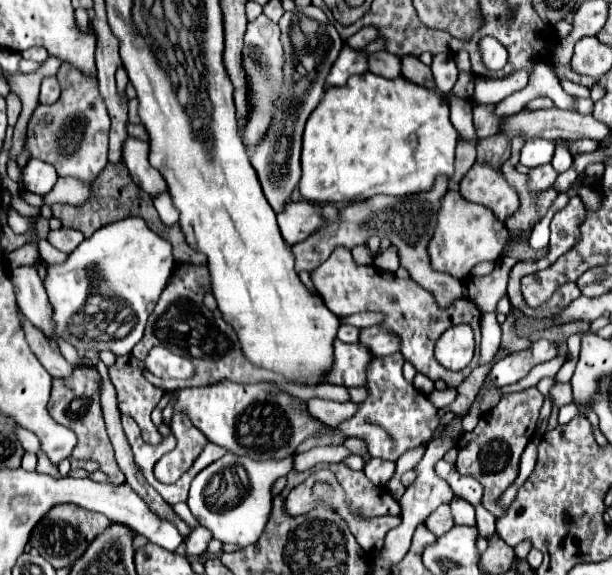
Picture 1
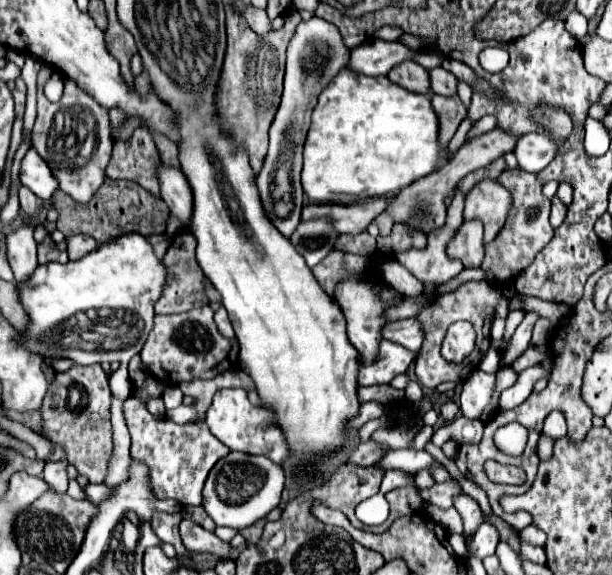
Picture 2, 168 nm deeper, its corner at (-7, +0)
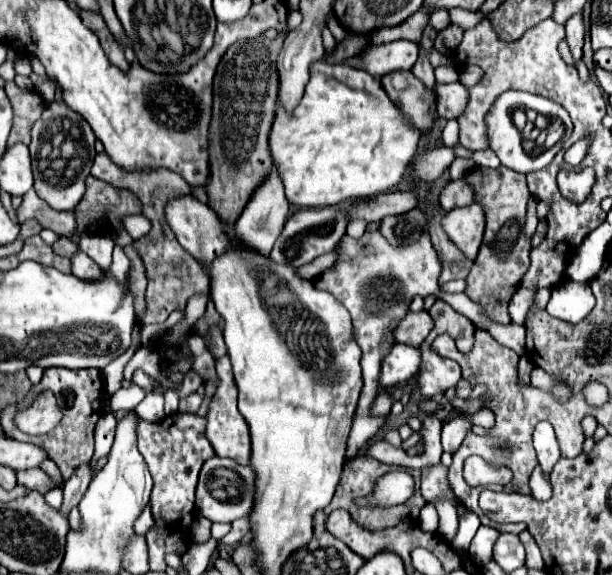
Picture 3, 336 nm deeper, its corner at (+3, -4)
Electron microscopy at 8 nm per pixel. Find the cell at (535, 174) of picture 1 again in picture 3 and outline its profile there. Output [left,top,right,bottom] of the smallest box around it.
[466,166,532,324]

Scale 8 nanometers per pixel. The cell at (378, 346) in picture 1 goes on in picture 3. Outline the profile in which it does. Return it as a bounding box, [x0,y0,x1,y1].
[394,312,432,348]

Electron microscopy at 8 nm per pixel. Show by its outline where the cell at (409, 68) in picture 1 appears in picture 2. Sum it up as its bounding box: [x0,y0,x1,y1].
[430,66,458,96]

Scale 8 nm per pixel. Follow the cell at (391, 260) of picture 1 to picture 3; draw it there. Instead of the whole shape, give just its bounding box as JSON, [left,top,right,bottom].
[314,232,442,458]

